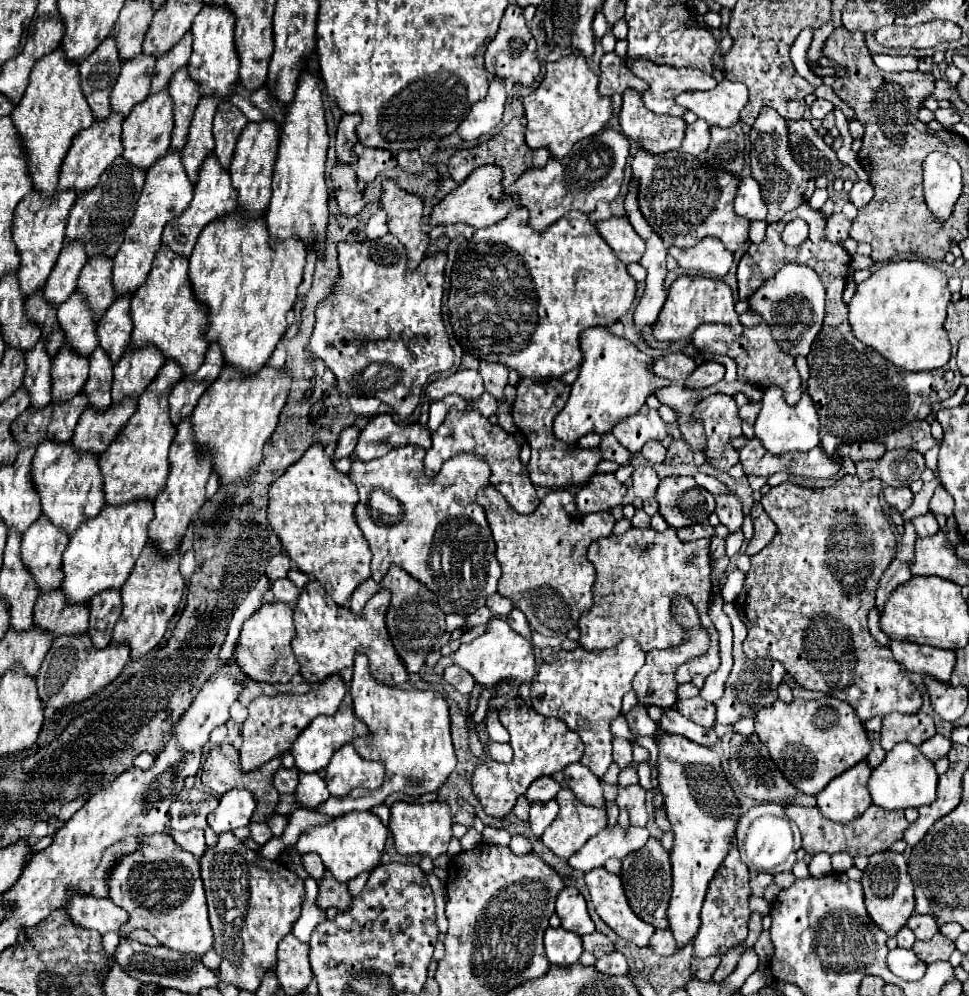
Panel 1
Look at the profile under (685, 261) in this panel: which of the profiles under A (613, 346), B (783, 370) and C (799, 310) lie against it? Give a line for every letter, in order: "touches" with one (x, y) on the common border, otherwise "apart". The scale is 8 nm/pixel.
A: apart
B: apart
C: apart

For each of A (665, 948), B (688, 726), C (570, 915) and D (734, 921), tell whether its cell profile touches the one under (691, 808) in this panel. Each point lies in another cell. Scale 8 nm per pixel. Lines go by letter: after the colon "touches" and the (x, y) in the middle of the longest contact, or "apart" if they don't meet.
A: touches (673, 937)
B: touches (687, 738)
C: apart
D: touches (706, 890)

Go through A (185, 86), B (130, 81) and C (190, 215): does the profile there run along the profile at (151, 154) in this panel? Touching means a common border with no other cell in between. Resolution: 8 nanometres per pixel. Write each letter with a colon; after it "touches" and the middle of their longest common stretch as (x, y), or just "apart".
A: touches (172, 116)
B: touches (136, 104)
C: apart

